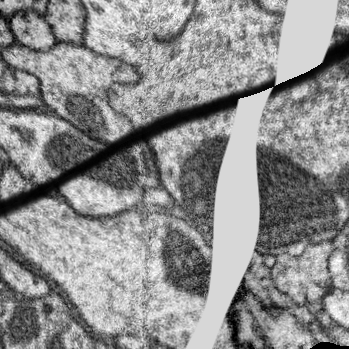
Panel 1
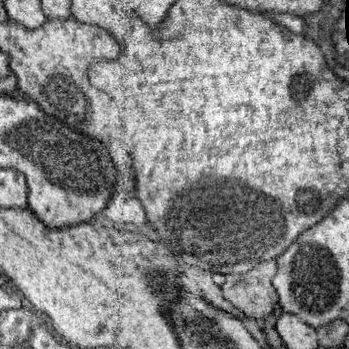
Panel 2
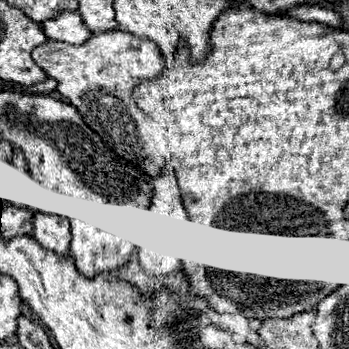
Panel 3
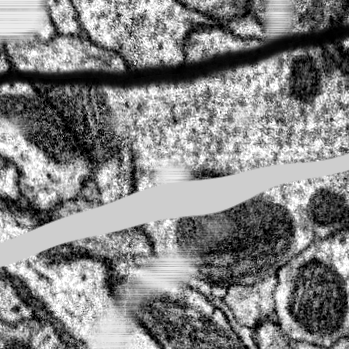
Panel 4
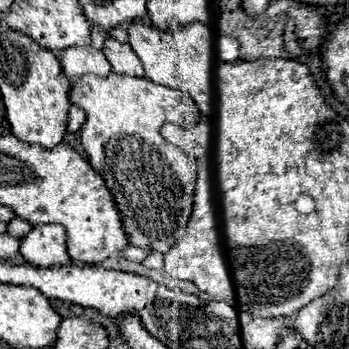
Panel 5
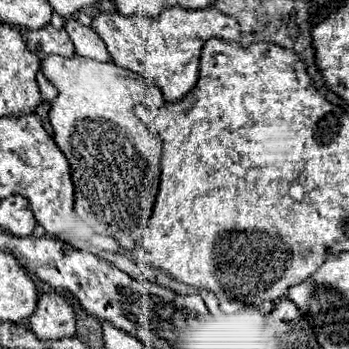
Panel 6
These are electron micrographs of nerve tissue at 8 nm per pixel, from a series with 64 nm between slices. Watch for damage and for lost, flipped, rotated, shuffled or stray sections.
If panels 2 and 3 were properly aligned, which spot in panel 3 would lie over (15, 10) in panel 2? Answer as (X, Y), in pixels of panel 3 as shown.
(51, 30)

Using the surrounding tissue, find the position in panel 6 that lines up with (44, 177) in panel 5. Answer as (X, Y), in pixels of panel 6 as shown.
(12, 149)

